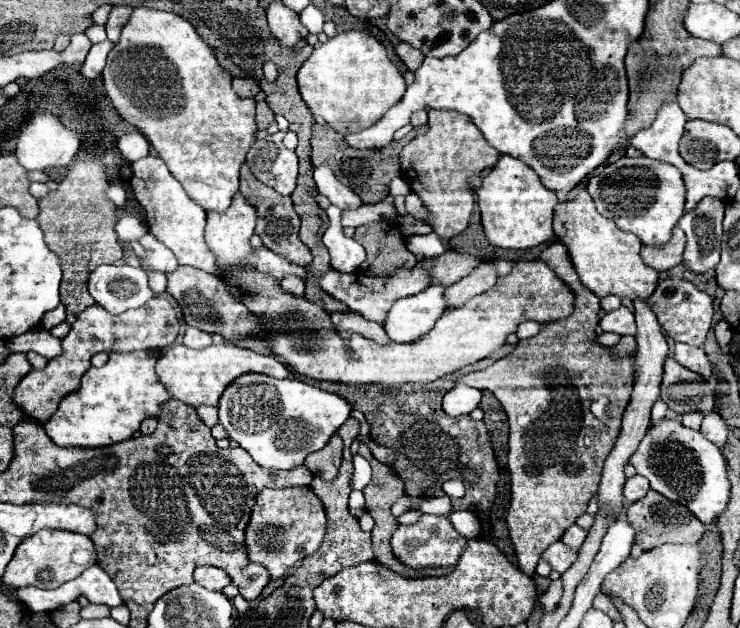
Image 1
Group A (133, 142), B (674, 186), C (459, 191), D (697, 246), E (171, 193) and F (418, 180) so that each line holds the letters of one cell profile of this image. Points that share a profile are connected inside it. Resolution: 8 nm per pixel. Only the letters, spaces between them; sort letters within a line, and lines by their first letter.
A
B
C F
D
E

